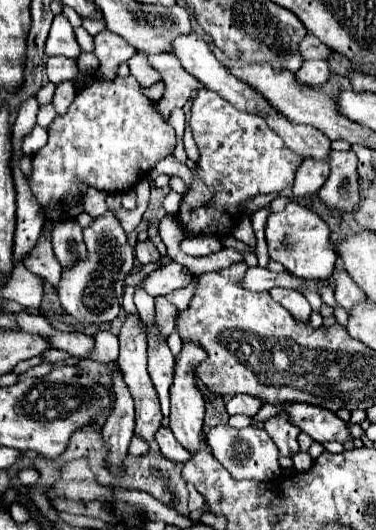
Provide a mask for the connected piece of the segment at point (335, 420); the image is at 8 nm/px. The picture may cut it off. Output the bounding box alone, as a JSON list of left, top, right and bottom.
[280,402,350,444]

